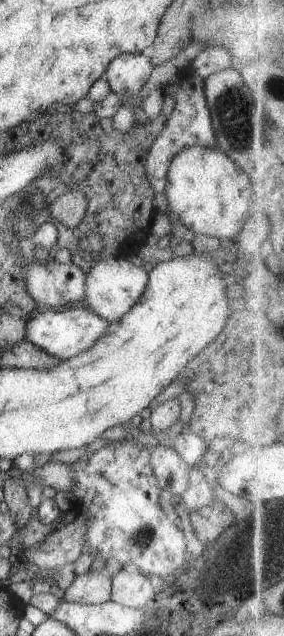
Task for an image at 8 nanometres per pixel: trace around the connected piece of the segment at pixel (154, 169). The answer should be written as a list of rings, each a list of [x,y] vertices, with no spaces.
[[[186,67],[177,74],[173,74],[170,78],[169,86],[176,86],[176,90],[172,92],[174,100],[176,100],[175,107],[168,118],[160,136],[156,136],[148,156],[146,156],[146,178],[152,190],[155,193],[164,192],[166,188],[166,172],[168,166],[172,162],[172,158],[182,150],[182,148],[190,148],[190,146],[198,146],[202,148],[216,147],[216,134],[214,134],[214,126],[212,126],[212,117],[210,116],[210,109],[206,104],[206,97],[204,96],[203,78],[196,76],[193,67]]]

